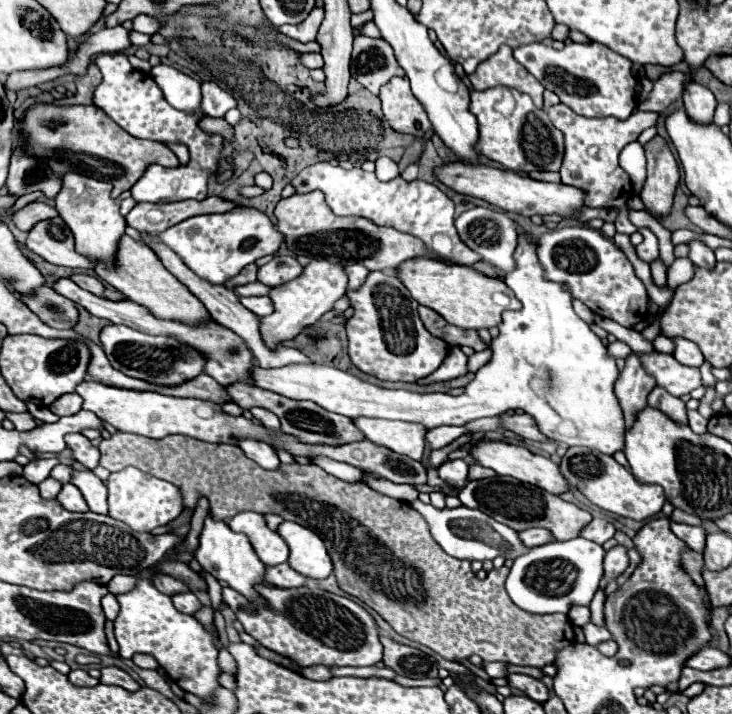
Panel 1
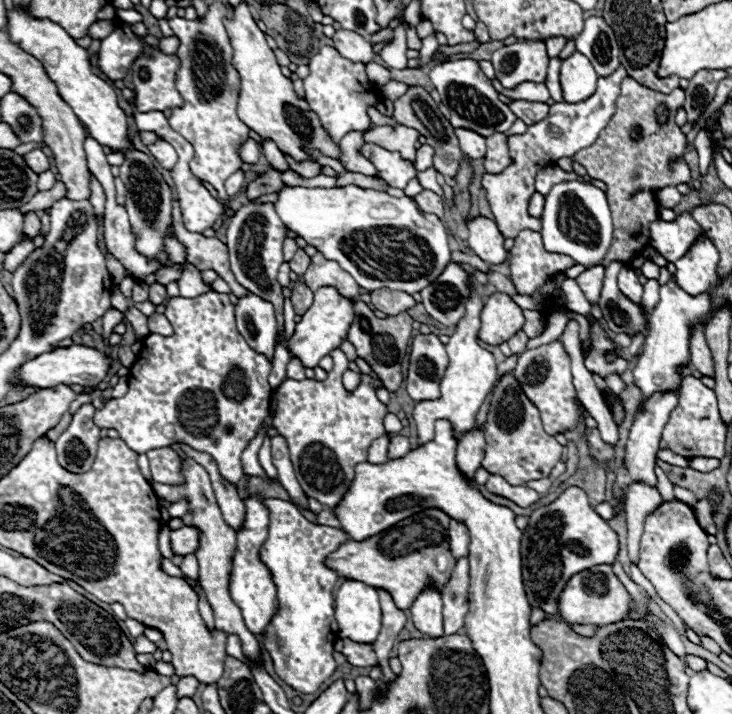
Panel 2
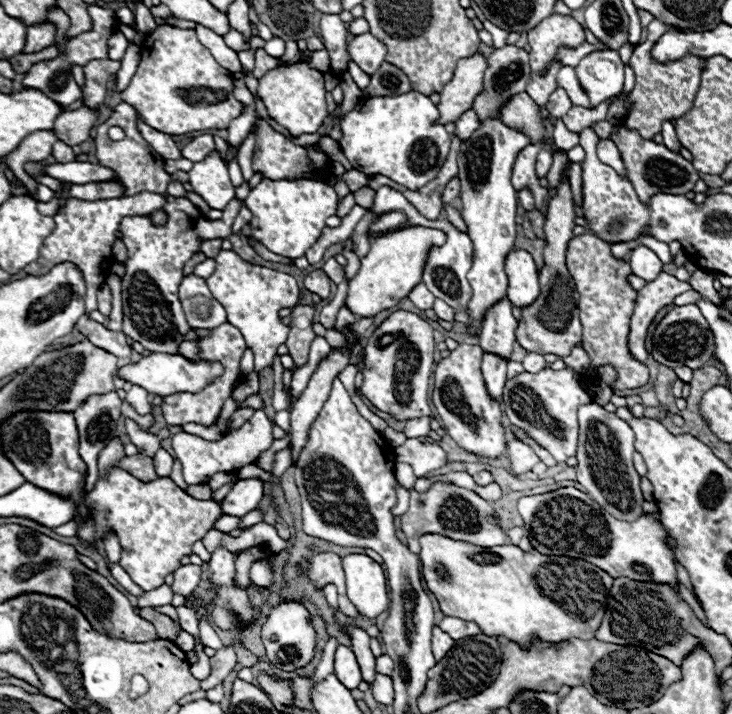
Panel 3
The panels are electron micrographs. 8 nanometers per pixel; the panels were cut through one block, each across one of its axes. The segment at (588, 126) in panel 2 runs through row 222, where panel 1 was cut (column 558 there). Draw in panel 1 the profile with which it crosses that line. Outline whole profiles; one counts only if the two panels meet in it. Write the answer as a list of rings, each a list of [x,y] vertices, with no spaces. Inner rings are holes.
[[[494,476],[494,478],[486,478],[486,480],[476,480],[476,482],[468,482],[458,498],[462,500],[464,506],[468,508],[478,508],[484,514],[492,516],[494,520],[518,530],[526,530],[526,528],[546,528],[552,532],[554,540],[570,540],[580,536],[582,528],[586,524],[590,524],[592,516],[586,510],[580,510],[578,506],[564,502],[560,496],[548,494],[532,484],[522,484],[510,476]]]

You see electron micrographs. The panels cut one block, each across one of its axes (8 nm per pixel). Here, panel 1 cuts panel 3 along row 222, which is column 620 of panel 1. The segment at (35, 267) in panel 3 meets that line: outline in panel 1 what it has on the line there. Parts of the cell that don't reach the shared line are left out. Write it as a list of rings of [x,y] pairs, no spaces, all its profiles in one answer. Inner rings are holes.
[[[542,42],[528,44],[514,50],[514,58],[548,90],[552,90],[562,104],[580,116],[588,118],[628,118],[636,110],[638,78],[632,74],[632,62],[616,56],[610,48],[596,42],[570,42],[562,50],[554,50]]]

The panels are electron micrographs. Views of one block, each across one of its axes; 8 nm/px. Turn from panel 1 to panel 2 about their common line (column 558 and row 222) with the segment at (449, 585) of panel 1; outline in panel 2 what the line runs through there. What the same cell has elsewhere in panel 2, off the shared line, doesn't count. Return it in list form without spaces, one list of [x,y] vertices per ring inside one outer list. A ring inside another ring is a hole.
[[[626,76],[622,80],[620,98],[616,100],[616,114],[600,132],[600,138],[592,146],[574,154],[574,160],[586,168],[588,176],[606,184],[606,196],[614,218],[614,240],[604,258],[604,266],[612,260],[628,264],[648,244],[648,224],[644,222],[658,220],[658,202],[652,188],[690,182],[690,170],[686,164],[670,166],[670,158],[682,156],[686,148],[686,136],[674,122],[682,104],[684,90],[662,94]]]

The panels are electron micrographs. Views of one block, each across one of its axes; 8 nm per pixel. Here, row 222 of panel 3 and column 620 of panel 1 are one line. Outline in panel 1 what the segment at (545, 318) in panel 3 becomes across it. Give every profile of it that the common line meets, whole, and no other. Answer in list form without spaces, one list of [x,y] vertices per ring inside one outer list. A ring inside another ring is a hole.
[[[614,546],[612,550],[606,552],[604,556],[604,578],[606,580],[614,580],[618,578],[626,568],[628,568],[628,554],[624,546]]]

